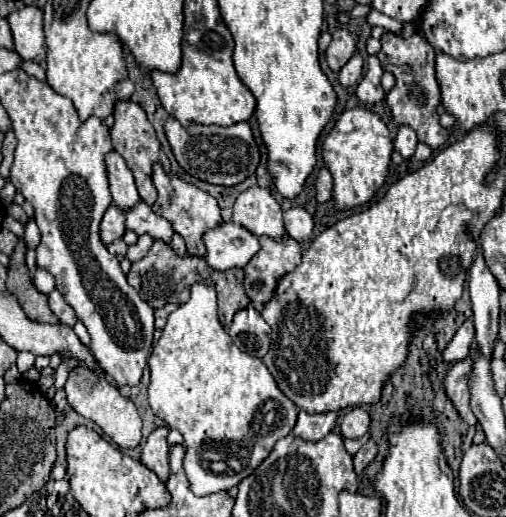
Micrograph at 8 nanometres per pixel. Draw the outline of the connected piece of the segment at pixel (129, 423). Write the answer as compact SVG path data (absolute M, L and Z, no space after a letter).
M78 365L76 369L70 371L70 377L64 385L64 391L66 391L70 407L78 415L94 421L118 447L134 449L140 443L140 439L142 439L142 419L136 411L136 405L128 397L120 395L120 391L116 387L112 387L106 381L104 375L98 375L96 371L88 369L86 365Z

